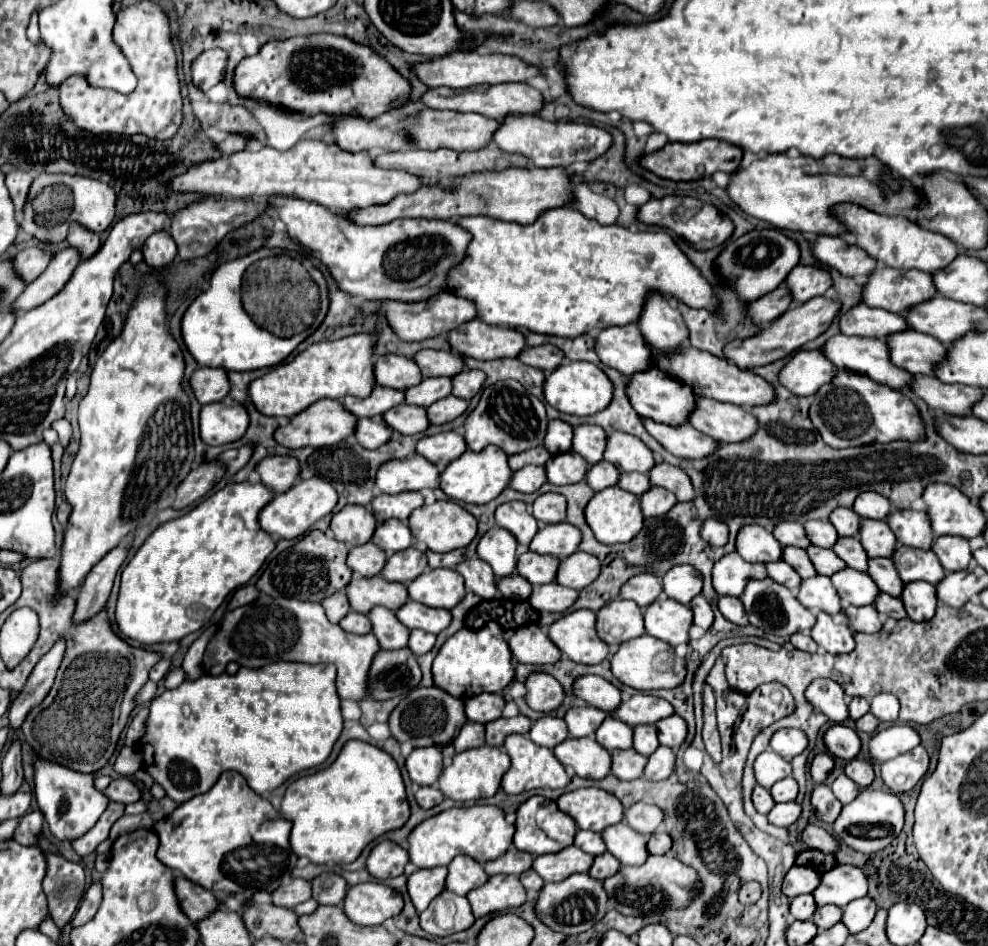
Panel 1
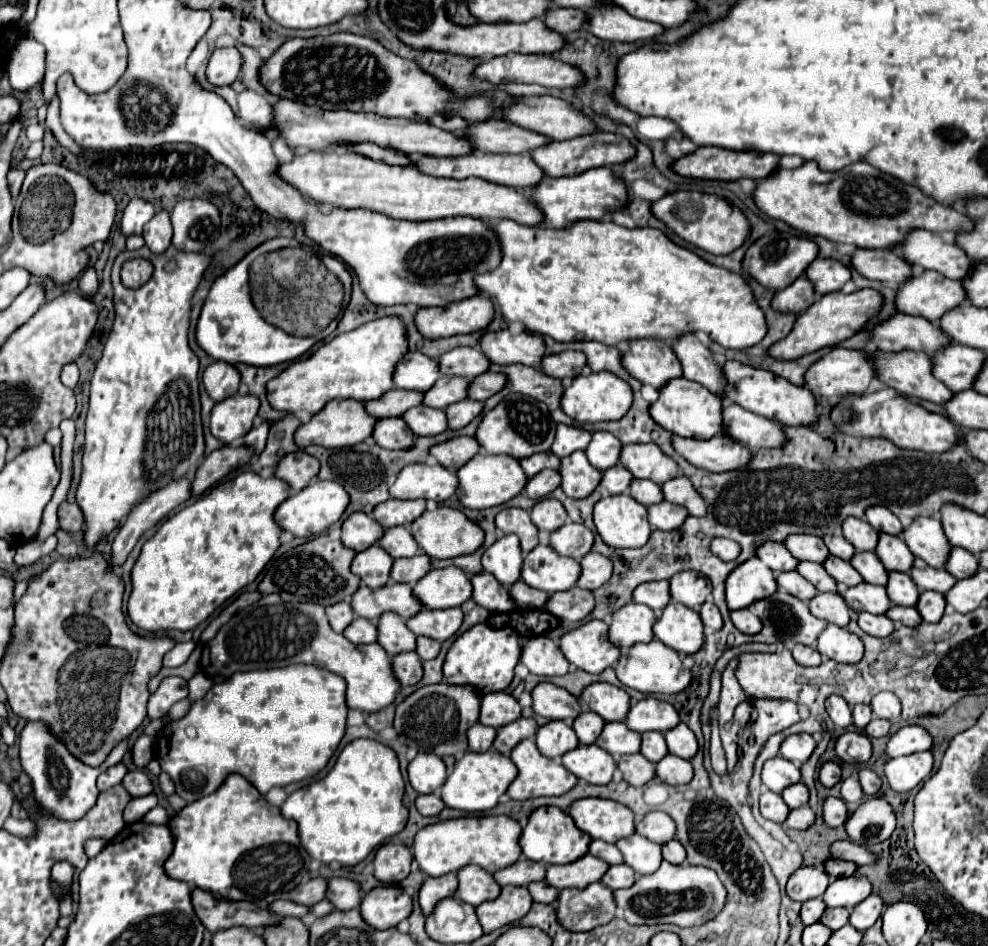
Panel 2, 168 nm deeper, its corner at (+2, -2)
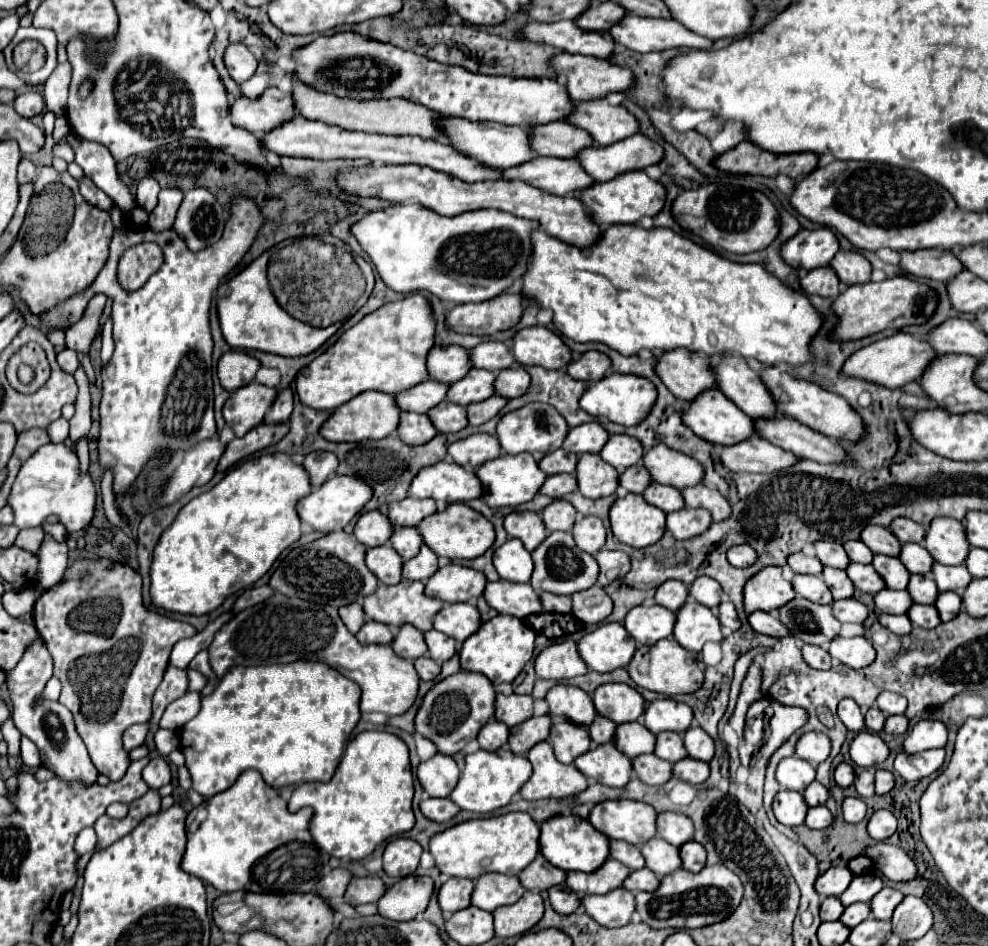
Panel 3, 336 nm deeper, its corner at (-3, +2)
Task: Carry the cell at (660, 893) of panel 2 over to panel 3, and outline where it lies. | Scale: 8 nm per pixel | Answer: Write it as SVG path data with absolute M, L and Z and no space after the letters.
M712 865L700 873L678 869L662 879L662 885L656 893L636 893L636 911L652 929L698 929L730 917L736 905L740 905L742 895L744 885L740 877L724 865Z

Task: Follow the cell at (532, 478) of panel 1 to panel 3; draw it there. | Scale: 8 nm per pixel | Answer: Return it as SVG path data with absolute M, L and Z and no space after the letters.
M564 473L564 475L548 477L548 479L546 479L546 483L542 485L540 493L542 493L542 495L548 495L548 497L552 497L552 499L562 499L564 495L568 495L568 493L576 491L576 487L578 487L576 477L574 477L574 475L566 475L566 473Z

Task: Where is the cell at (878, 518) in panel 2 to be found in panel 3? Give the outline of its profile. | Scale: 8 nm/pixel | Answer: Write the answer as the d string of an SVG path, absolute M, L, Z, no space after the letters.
M896 519L896 521L892 521L890 529L900 539L900 543L922 543L924 537L926 537L924 527L920 527L914 521L908 521L908 519Z

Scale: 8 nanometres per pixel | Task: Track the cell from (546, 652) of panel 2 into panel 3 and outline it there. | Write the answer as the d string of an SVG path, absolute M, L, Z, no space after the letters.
M572 639L556 641L536 657L536 675L540 679L560 681L560 679L586 675L586 673L588 673L588 667L582 661L576 649L576 643Z

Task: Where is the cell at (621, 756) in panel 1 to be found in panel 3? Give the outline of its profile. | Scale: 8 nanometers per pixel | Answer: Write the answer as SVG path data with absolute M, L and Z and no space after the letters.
M640 755L632 761L634 773L646 785L664 785L672 777L672 763L656 755Z

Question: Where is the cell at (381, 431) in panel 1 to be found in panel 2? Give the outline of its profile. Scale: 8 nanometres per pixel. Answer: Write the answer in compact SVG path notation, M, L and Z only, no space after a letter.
M389 417L389 419L377 419L373 439L383 449L407 449L413 445L415 435L411 433L411 429L407 429L403 419Z

